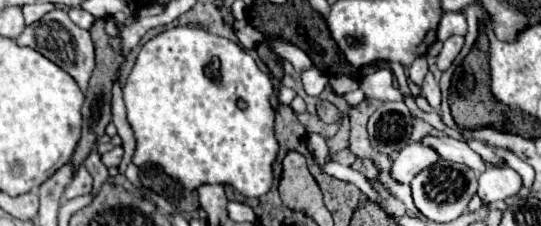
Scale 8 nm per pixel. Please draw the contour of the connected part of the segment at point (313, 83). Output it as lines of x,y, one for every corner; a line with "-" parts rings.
310,66
308,70
304,70
300,74
300,80
302,80
302,86
304,86
306,94
310,94
310,96
318,96
328,84
328,78
316,66

